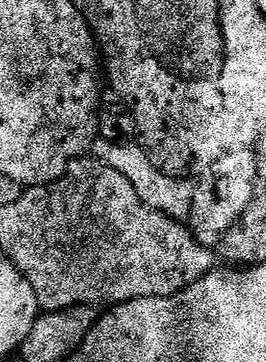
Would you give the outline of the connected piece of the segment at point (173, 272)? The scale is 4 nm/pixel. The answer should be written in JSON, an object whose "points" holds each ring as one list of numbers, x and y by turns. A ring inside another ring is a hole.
{"points":[[72,160,65,175,50,183,28,188,25,199,29,199,29,225,25,225,25,251,29,253,23,257,21,265,31,279,40,310,61,313,91,303,87,301,122,303,142,294,146,285,172,281,175,287,182,287,199,280,212,268,212,254,199,245,182,220,167,217,144,205,124,174,118,174,99,161],[65,205,75,207,75,211,77,205,83,207,79,211,85,211,87,207,87,213,73,213,75,217,71,219,69,213,65,213]]}

